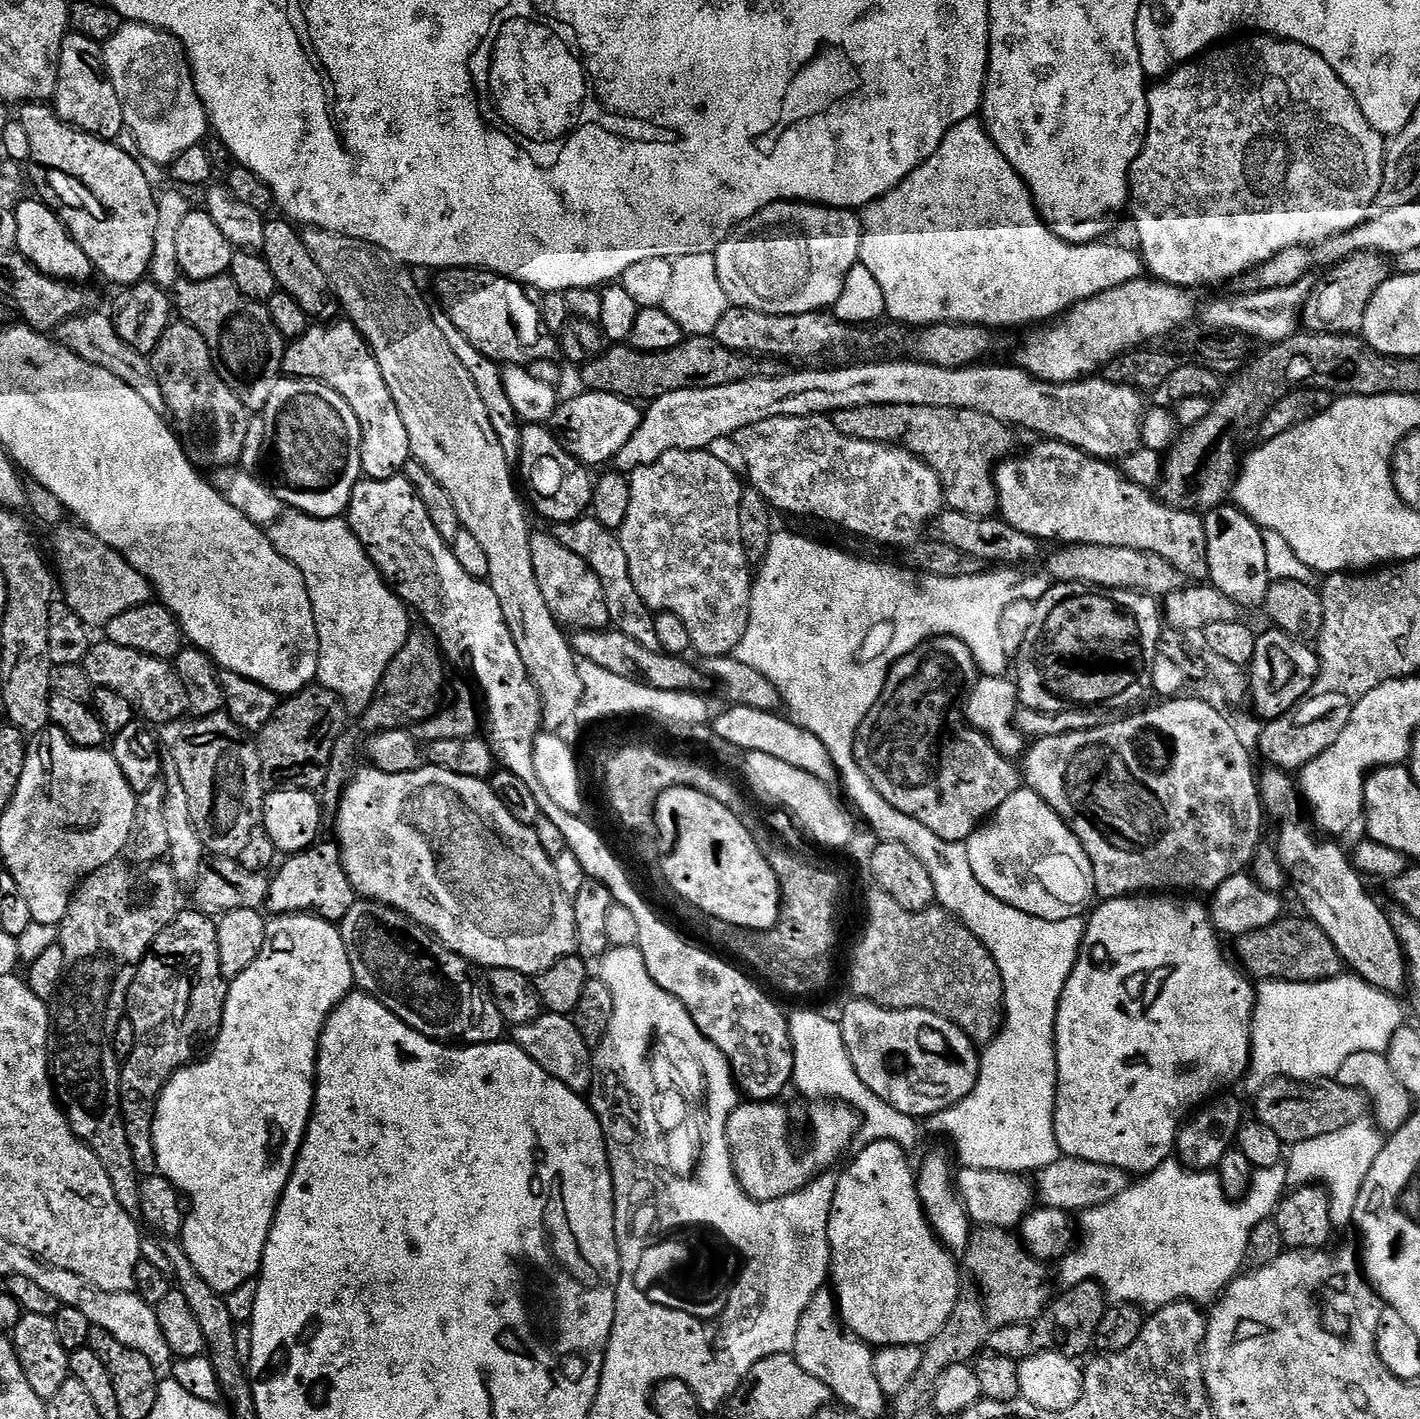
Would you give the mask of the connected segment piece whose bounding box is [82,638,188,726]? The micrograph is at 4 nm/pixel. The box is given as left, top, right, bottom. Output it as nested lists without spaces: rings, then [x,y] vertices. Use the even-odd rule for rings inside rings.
[[[104,638],[101,639],[101,644],[98,644],[98,642],[90,644],[82,666],[93,686],[109,688],[118,694],[122,694],[122,698],[126,698],[126,702],[130,702],[133,713],[140,715],[141,712],[145,716],[141,717],[149,725],[172,724],[180,715],[185,715],[188,712],[188,699],[186,698],[186,688],[182,686],[182,678],[176,673],[175,667],[167,660],[154,658],[150,654],[142,654],[138,650],[129,650],[127,646],[114,646],[114,642]]]

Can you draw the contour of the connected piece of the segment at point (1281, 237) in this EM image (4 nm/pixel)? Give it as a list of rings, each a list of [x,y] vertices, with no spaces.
[[[1252,34],[1247,38],[1249,40],[1240,40],[1237,44],[1221,43],[1199,58],[1176,66],[1180,68],[1173,67],[1161,79],[1165,79],[1161,84],[1148,88],[1148,131],[1144,133],[1144,146],[1128,172],[1130,212],[1132,208],[1143,267],[1147,271],[1149,268],[1155,279],[1173,284],[1175,288],[1197,290],[1207,284],[1224,284],[1243,272],[1251,273],[1282,250],[1312,248],[1331,236],[1348,232],[1369,219],[1382,186],[1385,137],[1374,131],[1370,122],[1366,122],[1350,90],[1334,74],[1326,60],[1306,46],[1278,40],[1275,36]]]

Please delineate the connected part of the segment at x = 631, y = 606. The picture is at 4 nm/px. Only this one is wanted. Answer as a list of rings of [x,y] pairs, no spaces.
[[[591,518],[573,520],[571,524],[557,524],[554,535],[566,550],[574,550],[578,558],[582,558],[598,574],[598,582],[602,582],[602,590],[606,594],[606,610],[611,627],[617,632],[626,634],[638,642],[638,646],[646,646],[651,652],[660,651],[658,634],[654,630],[656,616],[652,609],[638,598],[638,590],[634,590],[634,582],[630,578],[630,566],[626,562],[626,550],[622,550],[619,535],[613,529],[602,526],[602,522]]]

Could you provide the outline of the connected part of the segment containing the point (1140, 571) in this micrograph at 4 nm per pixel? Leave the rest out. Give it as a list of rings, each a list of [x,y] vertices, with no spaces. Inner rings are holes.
[[[1069,544],[1057,547],[1057,552],[1048,560],[1047,575],[1053,581],[1062,584],[1087,584],[1089,588],[1109,588],[1110,590],[1122,590],[1123,592],[1137,592],[1143,596],[1163,598],[1180,591],[1185,587],[1185,577],[1170,562],[1164,558],[1158,558],[1153,552],[1142,550],[1130,550],[1122,546],[1090,546],[1089,544]]]

